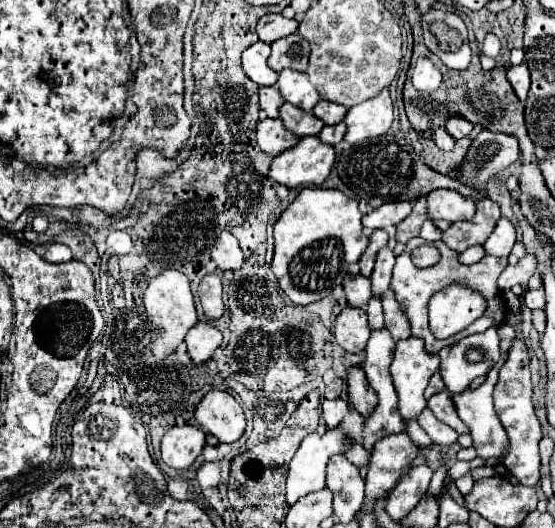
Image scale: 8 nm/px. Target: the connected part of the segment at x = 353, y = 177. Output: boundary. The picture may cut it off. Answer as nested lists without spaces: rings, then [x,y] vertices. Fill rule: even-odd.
[[[379,136],[375,140],[365,140],[363,144],[341,144],[337,146],[337,162],[335,170],[339,180],[343,182],[343,190],[347,196],[355,200],[365,200],[373,208],[379,208],[385,202],[395,202],[395,200],[417,200],[423,194],[429,194],[437,188],[451,188],[461,192],[463,196],[469,196],[473,200],[479,200],[483,194],[467,188],[465,184],[459,184],[459,180],[443,176],[435,170],[431,170],[419,154],[415,154],[411,142],[407,140],[397,140],[395,136]]]

